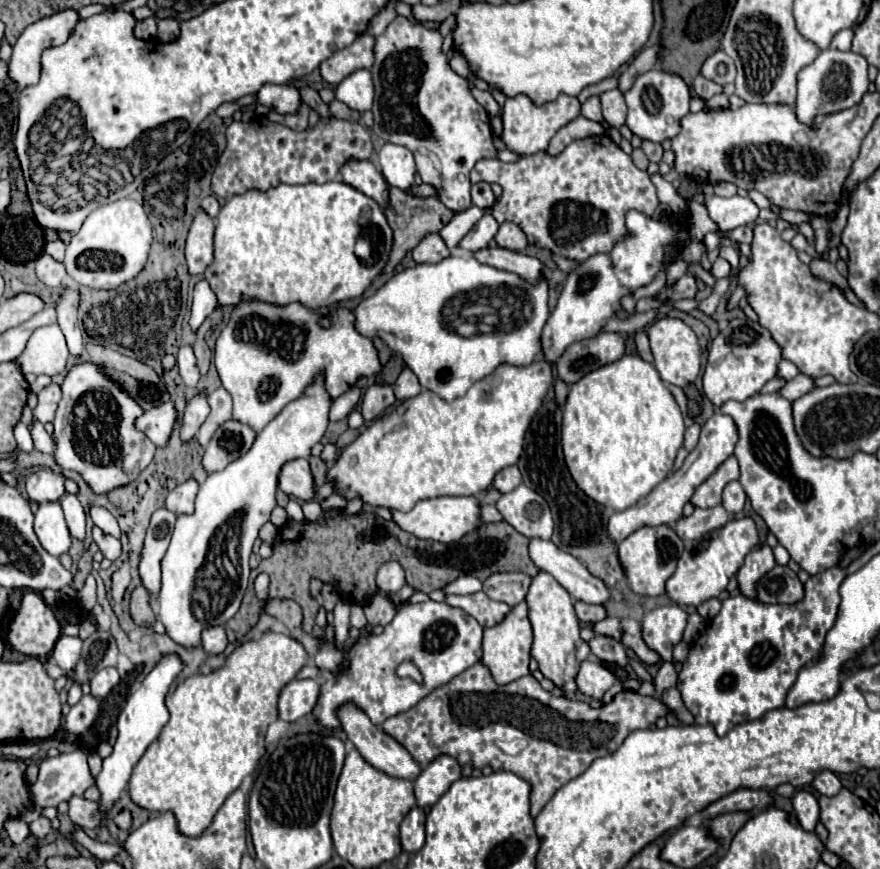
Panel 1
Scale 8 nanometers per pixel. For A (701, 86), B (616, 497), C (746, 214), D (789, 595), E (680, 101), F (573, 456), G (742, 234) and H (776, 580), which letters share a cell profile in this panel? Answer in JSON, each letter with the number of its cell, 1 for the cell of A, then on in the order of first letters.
{"A":1,"B":2,"C":3,"D":4,"E":5,"F":2,"G":6,"H":4}

